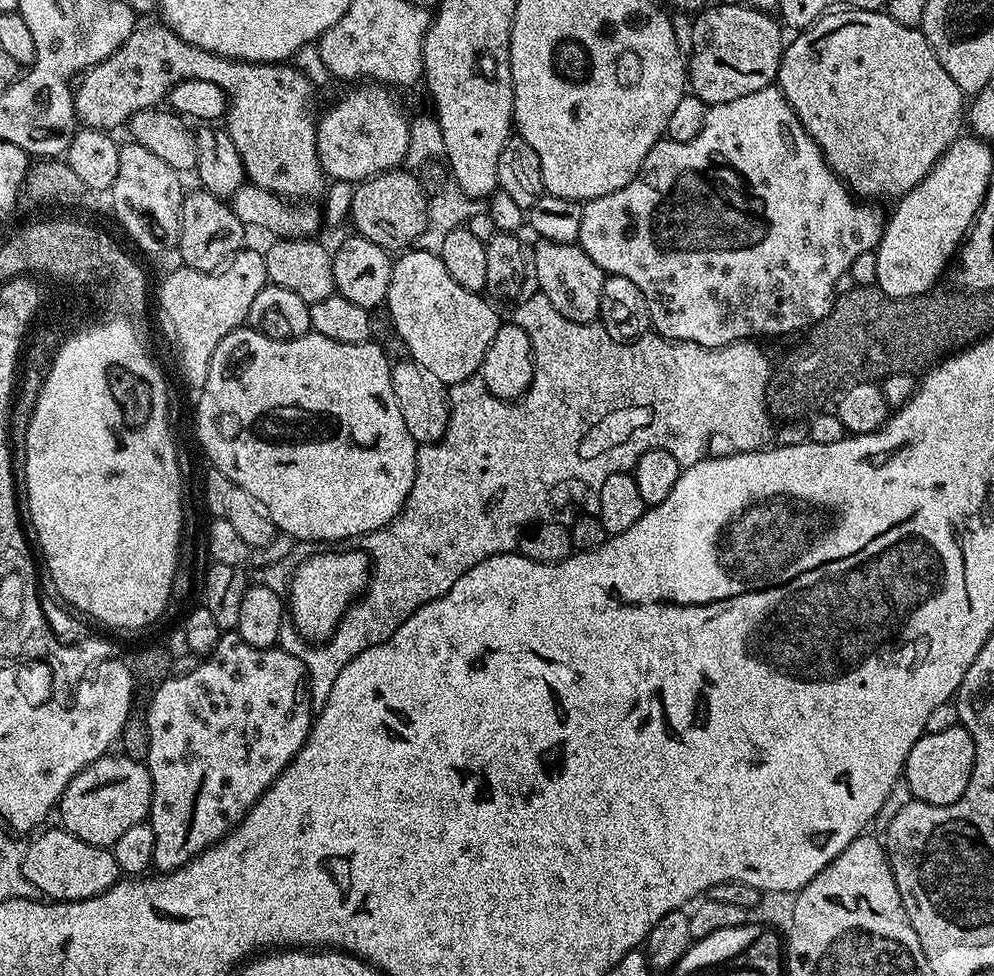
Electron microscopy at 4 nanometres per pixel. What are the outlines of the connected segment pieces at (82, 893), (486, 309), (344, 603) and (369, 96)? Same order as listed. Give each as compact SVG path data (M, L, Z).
M63 826L55 827L45 827L35 837L37 840L22 852L22 872L38 888L41 897L52 902L94 898L121 879L120 867L109 849L84 842L82 838L67 832Z
M408 250L395 257L386 309L388 308L389 314L392 315L392 324L396 327L401 342L408 347L407 355L444 386L473 379L477 375L475 372L479 370L480 363L484 360L484 355L486 355L485 360L489 355L488 347L493 347L497 343L497 332L502 320L496 317L495 310L487 302L489 303L481 293L471 292L458 286L458 282L450 278L446 266L442 266L439 255Z
M316 552L298 565L296 572L294 568L286 596L290 603L291 621L293 618L302 635L313 640L324 640L332 635L350 607L352 588L359 586L359 576L359 568L352 566L352 558L346 552Z
M364 82L353 92L348 92L336 106L325 116L319 117L316 126L316 149L325 177L336 180L363 182L371 180L379 172L390 172L399 169L407 161L407 150L410 146L411 130L409 117L404 117L398 101L392 97L393 89L375 82Z

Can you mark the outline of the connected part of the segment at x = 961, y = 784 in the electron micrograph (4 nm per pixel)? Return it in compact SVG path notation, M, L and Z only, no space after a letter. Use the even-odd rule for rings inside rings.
M963 726L940 728L937 732L925 731L923 736L914 742L910 754L904 763L902 775L910 782L913 797L923 804L946 806L958 802L970 782L974 770L976 743Z

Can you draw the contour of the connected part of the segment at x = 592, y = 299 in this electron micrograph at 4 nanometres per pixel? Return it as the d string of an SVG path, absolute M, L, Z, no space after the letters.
M540 240L536 249L531 249L534 267L538 270L538 286L546 298L566 318L583 324L595 321L600 315L600 299L606 274L586 254L579 243L563 244Z

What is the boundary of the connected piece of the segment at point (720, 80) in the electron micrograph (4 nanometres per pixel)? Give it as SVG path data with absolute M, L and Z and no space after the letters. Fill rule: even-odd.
M743 2L716 4L713 8L705 7L693 19L692 25L694 42L692 52L686 58L686 80L691 95L698 97L704 104L711 106L734 102L734 98L746 98L746 94L754 94L754 90L762 90L775 81L784 49L783 27L775 15L748 8Z

